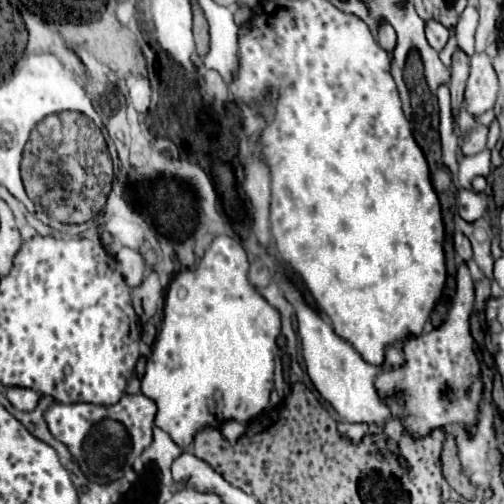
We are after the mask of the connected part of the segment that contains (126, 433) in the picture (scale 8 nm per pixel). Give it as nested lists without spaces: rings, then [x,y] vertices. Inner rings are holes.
[[[124,395],[114,405],[94,405],[94,403],[54,403],[44,419],[50,433],[62,441],[72,457],[78,461],[82,473],[100,485],[118,481],[124,477],[130,459],[136,459],[152,443],[156,407],[144,395]]]

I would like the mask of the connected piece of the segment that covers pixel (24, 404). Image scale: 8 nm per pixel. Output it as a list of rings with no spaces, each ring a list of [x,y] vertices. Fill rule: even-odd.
[[[8,387],[6,397],[20,411],[32,411],[40,399],[40,395],[36,391],[24,389],[24,387]]]

